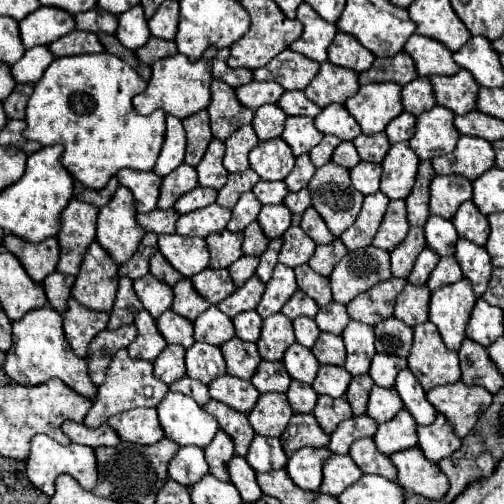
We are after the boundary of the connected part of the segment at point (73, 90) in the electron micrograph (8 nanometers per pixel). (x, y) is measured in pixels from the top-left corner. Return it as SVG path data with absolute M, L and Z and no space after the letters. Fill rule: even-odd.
M108 52L100 54L80 54L80 56L64 56L56 58L40 82L34 88L34 94L28 102L26 110L26 130L24 136L28 140L36 140L42 146L50 144L64 144L64 152L61 163L78 182L82 182L86 188L100 190L108 184L108 180L122 168L132 170L152 170L164 142L166 132L166 114L150 114L142 116L134 110L132 98L146 90L146 82L140 78L140 74L130 68L126 62L122 62L118 56L112 56Z

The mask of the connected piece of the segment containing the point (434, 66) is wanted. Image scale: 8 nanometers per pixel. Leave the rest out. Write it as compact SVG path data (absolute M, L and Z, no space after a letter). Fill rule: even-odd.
M412 34L404 46L404 52L414 58L418 76L452 76L460 70L460 66L452 58L452 52L442 42L432 40L428 36Z

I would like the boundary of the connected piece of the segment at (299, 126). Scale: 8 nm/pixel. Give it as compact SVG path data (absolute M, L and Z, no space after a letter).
M288 116L282 140L292 148L294 156L310 152L322 140L322 132L314 126L314 120L308 116Z

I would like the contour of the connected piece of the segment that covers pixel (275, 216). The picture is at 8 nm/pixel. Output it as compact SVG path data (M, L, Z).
M268 204L268 206L262 206L258 222L264 234L272 240L272 238L282 236L290 228L292 212L284 204Z

